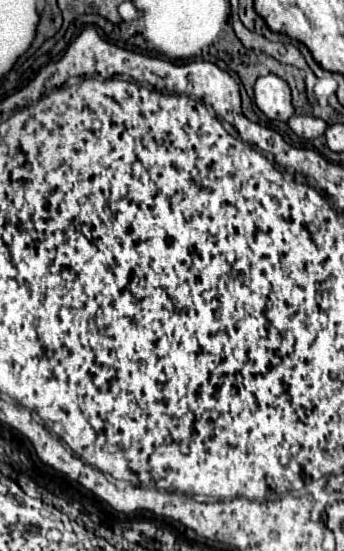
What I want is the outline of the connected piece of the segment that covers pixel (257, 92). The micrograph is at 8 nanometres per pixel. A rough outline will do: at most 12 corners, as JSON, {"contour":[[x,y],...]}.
{"contour":[[272,73],[258,77],[254,101],[268,119],[294,115],[290,87]]}

